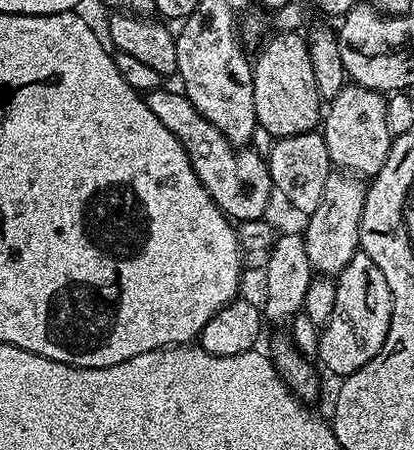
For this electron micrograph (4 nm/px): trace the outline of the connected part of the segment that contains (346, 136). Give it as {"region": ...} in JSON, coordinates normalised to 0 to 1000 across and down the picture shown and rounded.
{"region":[[[855,184],[831,189],[826,202],[787,236],[775,260],[775,293],[785,309],[785,327],[795,327],[802,369],[877,398],[894,398],[915,387],[920,371],[930,371],[930,353],[940,344],[949,311],[940,280],[930,273],[932,236],[935,216],[928,209],[906,207]]]}

